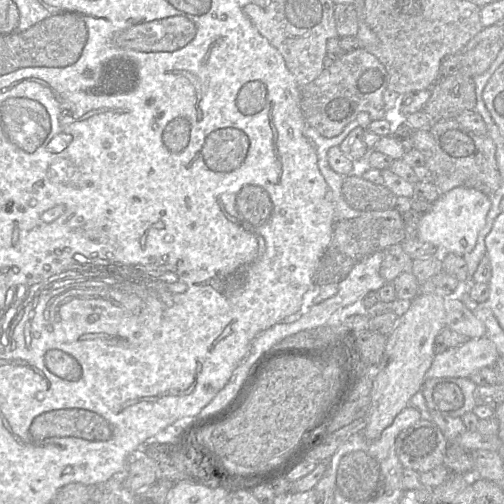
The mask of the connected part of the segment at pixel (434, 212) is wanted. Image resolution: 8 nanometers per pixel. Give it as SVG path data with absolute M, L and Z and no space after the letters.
M456 187L442 194L433 203L431 211L421 216L417 238L434 245L437 248L434 256L442 262L448 253L464 257L475 248L490 208L491 198L487 195L475 189Z

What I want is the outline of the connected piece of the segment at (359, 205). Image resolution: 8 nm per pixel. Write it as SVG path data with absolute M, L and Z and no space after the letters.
M355 174L344 176L342 194L351 208L361 212L394 209L397 198L384 185L374 184Z

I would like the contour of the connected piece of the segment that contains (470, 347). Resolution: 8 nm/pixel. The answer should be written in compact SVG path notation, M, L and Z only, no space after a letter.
M486 336L472 338L460 346L435 354L425 379L469 378L480 368L494 367L498 357L495 344Z

